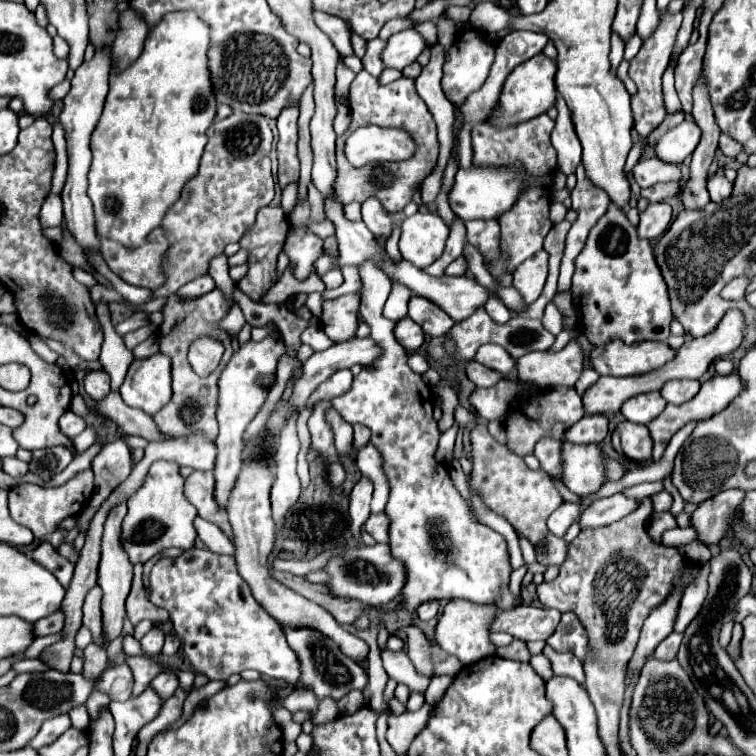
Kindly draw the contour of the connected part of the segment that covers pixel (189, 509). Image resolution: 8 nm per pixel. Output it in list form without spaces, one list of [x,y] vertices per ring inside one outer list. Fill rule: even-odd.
[[[157,460],[145,478],[145,484],[127,500],[129,514],[123,520],[121,542],[133,564],[143,564],[165,548],[175,546],[189,550],[193,546],[197,538],[197,532],[193,536],[193,520],[197,516],[197,510],[189,504],[189,500],[185,500],[183,482],[185,478],[179,474],[177,464]]]

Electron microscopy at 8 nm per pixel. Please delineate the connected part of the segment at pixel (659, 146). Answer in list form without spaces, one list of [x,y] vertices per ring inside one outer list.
[[[681,122],[679,126],[667,130],[653,148],[659,160],[667,164],[681,164],[693,154],[695,146],[699,144],[699,136],[701,132],[695,122]]]

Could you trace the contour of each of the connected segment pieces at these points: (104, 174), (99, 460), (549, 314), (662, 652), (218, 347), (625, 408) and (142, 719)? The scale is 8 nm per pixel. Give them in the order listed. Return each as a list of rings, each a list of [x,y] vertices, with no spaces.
[[[171,12],[147,34],[139,60],[123,72],[111,72],[105,110],[91,134],[93,164],[87,196],[95,208],[97,236],[115,240],[125,248],[137,248],[151,230],[161,226],[165,212],[177,202],[183,186],[197,174],[203,146],[207,144],[205,130],[211,126],[217,110],[207,70],[207,48],[209,26],[195,12]]]
[[[117,438],[113,442],[107,442],[101,448],[101,452],[93,458],[91,468],[95,472],[95,492],[93,492],[93,498],[91,498],[89,506],[85,508],[85,514],[81,514],[81,518],[77,520],[77,528],[81,528],[83,532],[87,530],[89,520],[93,518],[95,510],[103,504],[103,500],[123,480],[127,480],[129,472],[133,470],[133,460],[131,460],[129,446],[121,438]]]
[[[549,302],[545,307],[542,324],[546,330],[557,336],[562,330],[562,316],[553,302]]]
[[[671,632],[671,634],[659,644],[659,648],[655,648],[655,650],[651,652],[649,660],[651,660],[651,658],[657,658],[657,660],[673,660],[673,658],[677,656],[677,652],[679,652],[681,640],[683,640],[683,634]]]
[[[201,336],[191,344],[189,362],[199,376],[207,376],[219,366],[223,353],[224,346],[217,338]]]
[[[647,392],[641,396],[633,396],[629,398],[623,406],[621,406],[621,414],[629,420],[629,422],[637,422],[637,424],[647,424],[653,418],[657,418],[665,408],[665,400],[661,398],[659,392]]]
[[[151,688],[137,698],[131,696],[125,702],[111,702],[109,710],[115,718],[115,742],[119,746],[131,748],[137,732],[159,714],[161,706],[161,698]]]

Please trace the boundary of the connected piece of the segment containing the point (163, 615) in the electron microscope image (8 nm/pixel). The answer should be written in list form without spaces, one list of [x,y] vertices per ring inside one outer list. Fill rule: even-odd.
[[[137,564],[133,588],[131,588],[131,594],[127,598],[127,618],[131,620],[133,626],[137,626],[137,622],[141,622],[145,618],[153,620],[153,624],[165,624],[169,620],[169,614],[163,608],[157,608],[155,604],[149,602],[147,592],[145,592],[143,582],[141,582],[141,576],[143,576],[143,566]]]

